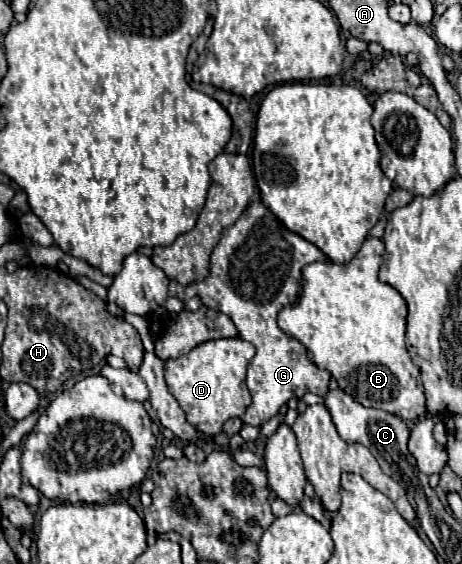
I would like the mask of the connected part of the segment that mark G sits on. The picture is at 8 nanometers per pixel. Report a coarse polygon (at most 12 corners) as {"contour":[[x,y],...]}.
{"contour":[[253,201],[223,229],[209,275],[169,295],[229,315],[263,425],[329,371],[277,325],[321,249]]}

